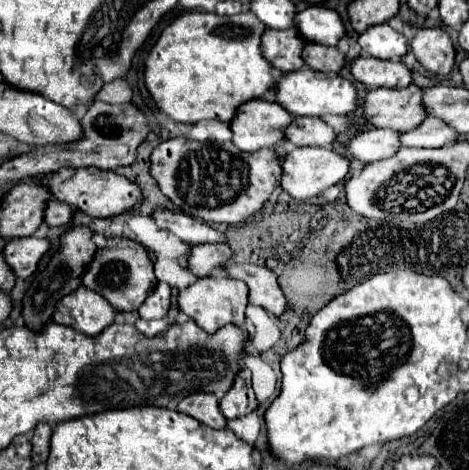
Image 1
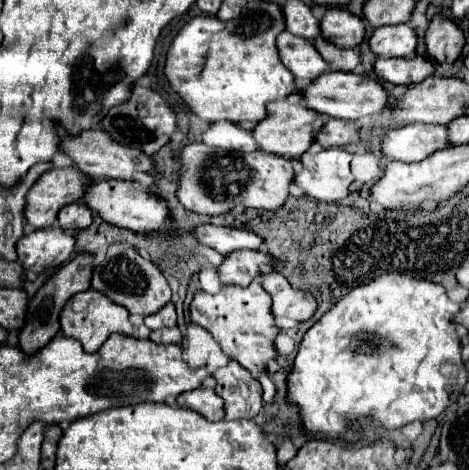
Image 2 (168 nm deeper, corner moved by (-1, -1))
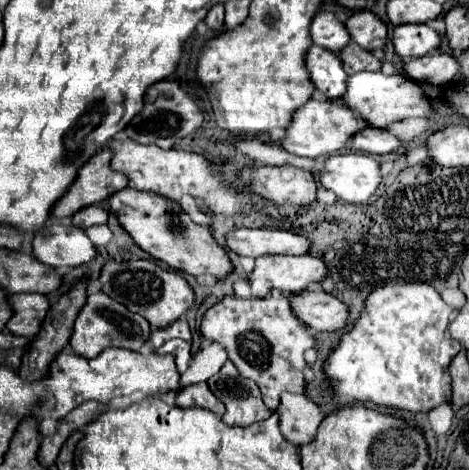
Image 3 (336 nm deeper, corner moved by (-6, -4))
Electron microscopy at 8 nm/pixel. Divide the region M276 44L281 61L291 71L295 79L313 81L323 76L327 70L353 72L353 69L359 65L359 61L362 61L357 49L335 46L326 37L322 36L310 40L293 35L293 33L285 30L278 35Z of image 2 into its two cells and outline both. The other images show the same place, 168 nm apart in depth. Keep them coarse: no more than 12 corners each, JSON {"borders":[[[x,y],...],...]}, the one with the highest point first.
{"borders":[[[285,30],[276,44],[295,79],[313,81],[329,70],[310,39]],[[326,37],[312,42],[331,71],[353,72],[357,49],[335,46]]]}

